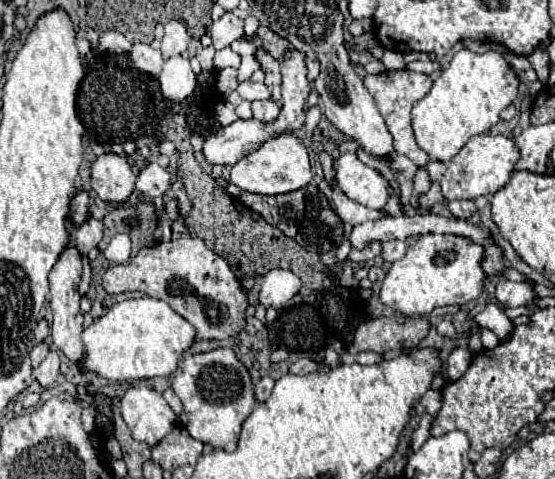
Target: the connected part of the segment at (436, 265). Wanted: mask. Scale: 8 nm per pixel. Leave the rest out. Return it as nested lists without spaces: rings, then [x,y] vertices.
[[[424,234],[412,244],[406,256],[392,264],[388,270],[380,300],[386,306],[402,312],[404,316],[426,316],[438,306],[464,306],[468,302],[478,300],[484,290],[486,272],[482,270],[482,262],[486,258],[486,250],[482,244],[476,244],[464,236],[456,234]]]

